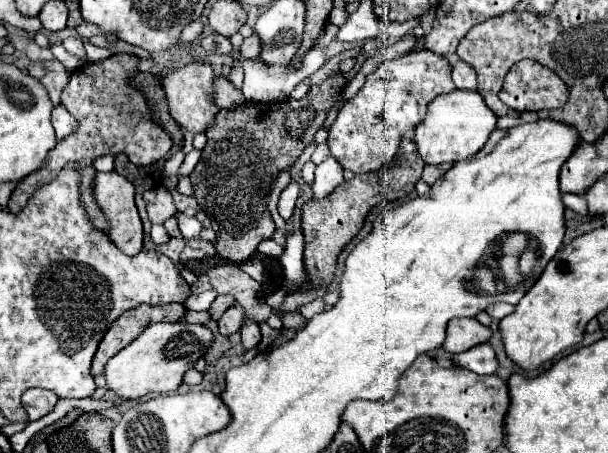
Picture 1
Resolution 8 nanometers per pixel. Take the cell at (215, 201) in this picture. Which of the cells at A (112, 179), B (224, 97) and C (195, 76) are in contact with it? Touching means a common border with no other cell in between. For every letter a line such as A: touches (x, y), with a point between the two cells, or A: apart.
A: apart
B: touches (234, 107)
C: touches (213, 120)

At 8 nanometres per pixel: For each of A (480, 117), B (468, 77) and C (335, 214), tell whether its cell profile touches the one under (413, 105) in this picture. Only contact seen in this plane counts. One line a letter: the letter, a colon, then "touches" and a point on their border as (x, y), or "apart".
A: touches (428, 105)
B: touches (452, 79)
C: touches (380, 167)

